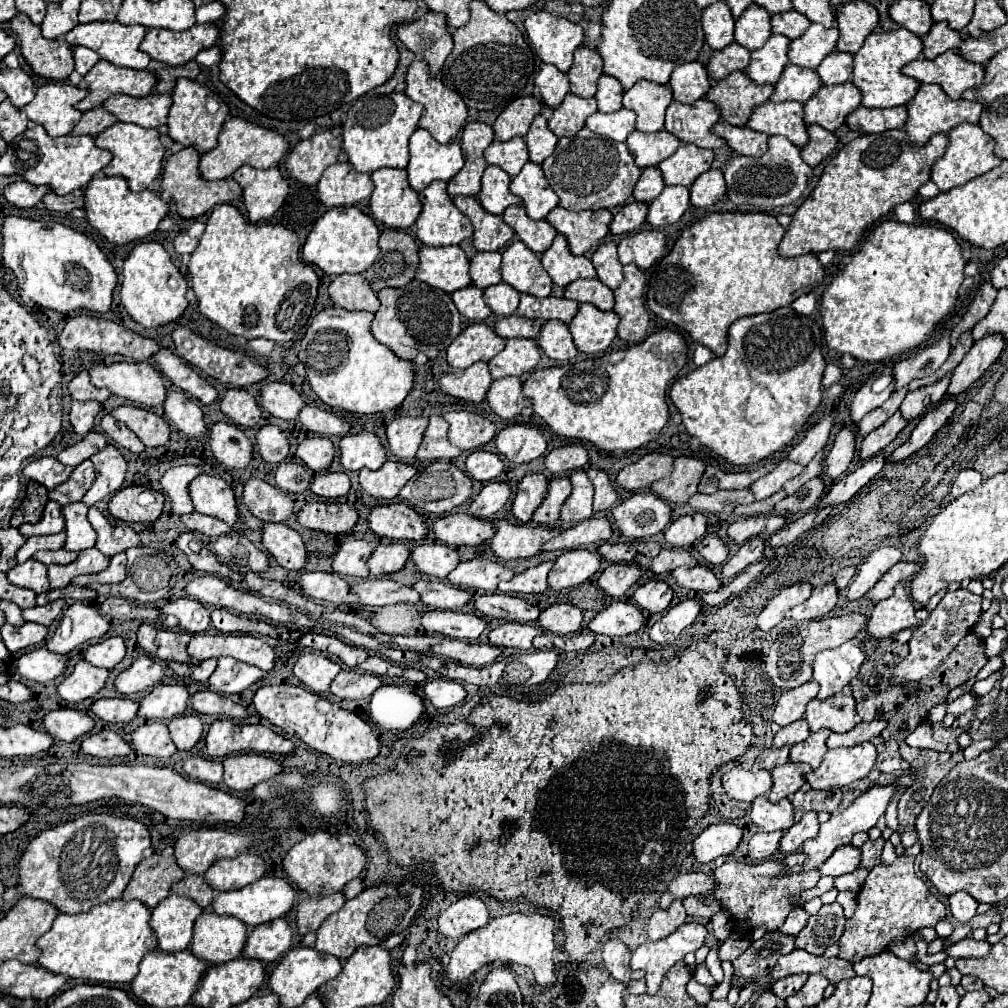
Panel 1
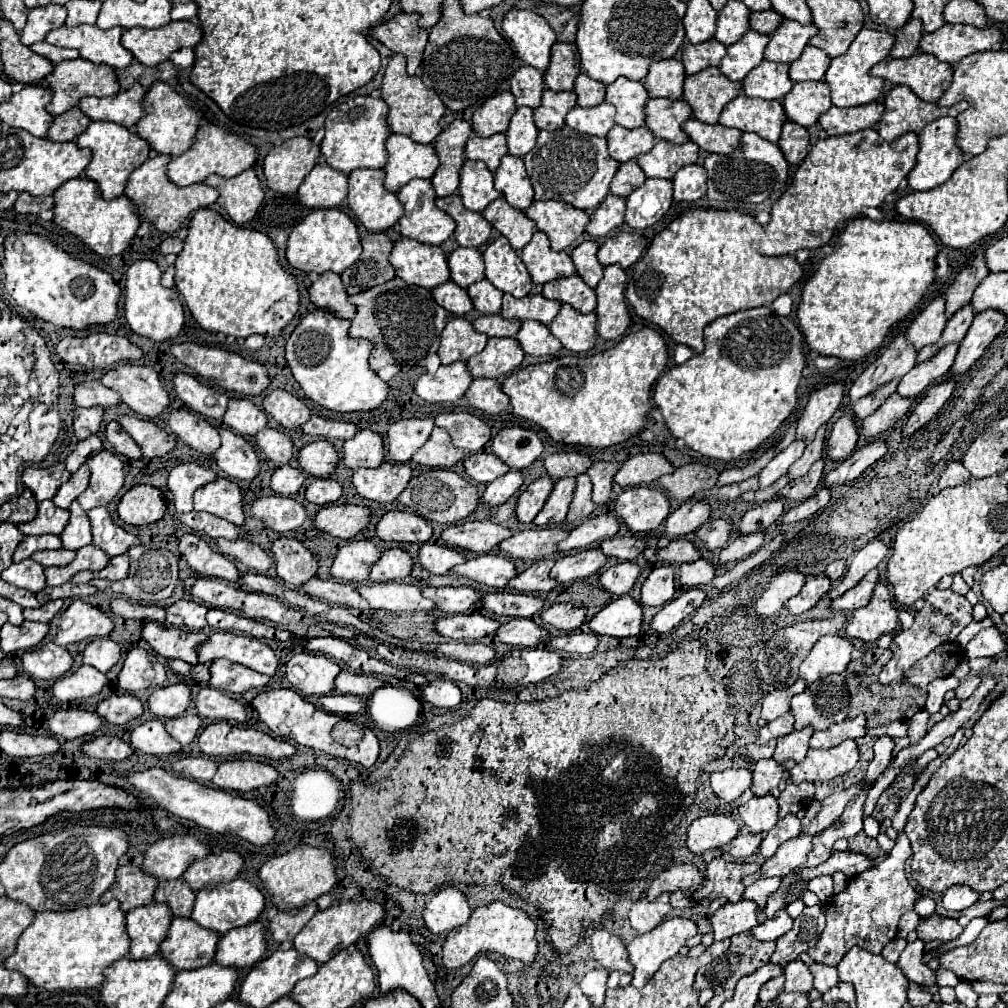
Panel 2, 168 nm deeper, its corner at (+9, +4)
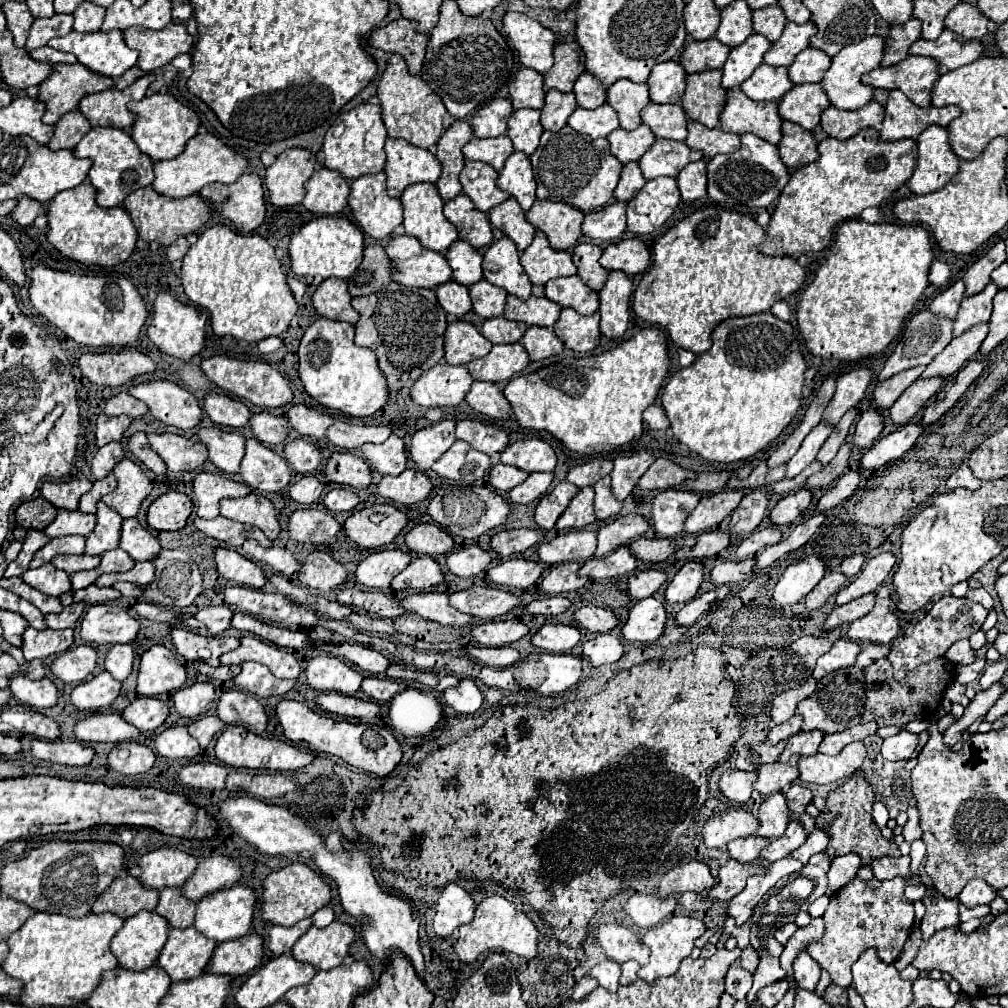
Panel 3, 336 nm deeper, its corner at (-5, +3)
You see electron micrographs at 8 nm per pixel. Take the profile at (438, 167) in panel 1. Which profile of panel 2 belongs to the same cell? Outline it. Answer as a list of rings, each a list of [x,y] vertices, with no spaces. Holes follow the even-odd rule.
[[[389,135],[385,141],[389,153],[385,169],[385,189],[397,193],[407,181],[421,177],[431,179],[439,167],[433,145],[421,145],[405,135]]]

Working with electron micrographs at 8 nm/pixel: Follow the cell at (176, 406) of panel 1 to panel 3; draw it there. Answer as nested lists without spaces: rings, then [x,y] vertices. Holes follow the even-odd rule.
[[[195,428],[197,438],[207,446],[209,460],[223,472],[235,474],[239,460],[245,452],[245,438],[237,432],[225,432],[221,428]]]

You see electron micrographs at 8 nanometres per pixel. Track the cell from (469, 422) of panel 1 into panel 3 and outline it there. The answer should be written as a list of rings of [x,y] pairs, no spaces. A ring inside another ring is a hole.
[[[459,420],[457,422],[457,438],[469,442],[475,450],[493,456],[497,452],[503,452],[509,444],[509,438],[503,430],[497,426],[485,424],[481,420]]]

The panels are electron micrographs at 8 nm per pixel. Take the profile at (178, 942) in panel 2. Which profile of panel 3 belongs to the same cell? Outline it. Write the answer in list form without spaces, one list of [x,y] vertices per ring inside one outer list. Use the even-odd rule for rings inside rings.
[[[171,928],[165,948],[157,964],[171,976],[173,982],[191,980],[205,972],[217,942],[201,936],[191,928]]]

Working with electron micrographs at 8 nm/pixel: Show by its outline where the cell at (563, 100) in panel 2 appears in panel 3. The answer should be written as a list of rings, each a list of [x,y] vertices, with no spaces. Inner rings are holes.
[[[547,90],[547,98],[545,98],[545,106],[541,110],[541,126],[545,130],[551,132],[559,132],[569,116],[575,112],[577,108],[577,100],[575,94],[563,94],[557,90]]]

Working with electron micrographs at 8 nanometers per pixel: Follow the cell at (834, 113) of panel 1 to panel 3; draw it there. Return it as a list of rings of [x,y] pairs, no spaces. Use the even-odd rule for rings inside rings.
[[[795,84],[787,96],[781,98],[779,114],[783,120],[813,130],[821,122],[821,112],[829,106],[831,102],[821,84]]]

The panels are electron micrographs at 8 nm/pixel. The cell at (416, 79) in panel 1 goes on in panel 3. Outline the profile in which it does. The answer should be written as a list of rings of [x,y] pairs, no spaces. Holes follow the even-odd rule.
[[[393,54],[389,58],[387,68],[385,68],[379,88],[377,88],[377,96],[381,100],[383,122],[387,126],[389,138],[403,138],[421,148],[433,148],[439,142],[441,134],[445,132],[443,116],[447,114],[447,108],[445,108],[443,100],[429,88],[429,84],[425,80],[409,74],[403,56]]]

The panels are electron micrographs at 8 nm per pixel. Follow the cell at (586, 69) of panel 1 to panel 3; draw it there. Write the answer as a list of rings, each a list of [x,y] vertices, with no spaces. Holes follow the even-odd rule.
[[[577,42],[571,44],[555,44],[555,64],[545,74],[545,88],[555,88],[559,92],[573,92],[575,80],[581,72],[585,72],[581,50]]]

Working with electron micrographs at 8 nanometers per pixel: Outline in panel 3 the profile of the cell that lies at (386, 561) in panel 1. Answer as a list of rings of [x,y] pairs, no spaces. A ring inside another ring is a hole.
[[[419,556],[419,558],[413,558],[409,562],[409,566],[393,578],[391,588],[395,592],[405,590],[405,588],[425,590],[425,588],[441,584],[441,582],[443,582],[441,566],[431,556]]]

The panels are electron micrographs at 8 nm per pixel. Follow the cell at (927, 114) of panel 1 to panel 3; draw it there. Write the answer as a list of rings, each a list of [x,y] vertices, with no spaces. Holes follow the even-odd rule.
[[[891,90],[889,102],[885,106],[885,118],[881,128],[881,138],[887,142],[903,140],[903,138],[917,138],[923,128],[931,124],[949,126],[959,116],[957,106],[945,106],[945,108],[921,108],[913,104],[903,92]]]

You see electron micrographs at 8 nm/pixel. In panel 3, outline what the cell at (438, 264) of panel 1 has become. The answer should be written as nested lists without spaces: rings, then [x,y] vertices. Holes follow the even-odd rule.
[[[395,234],[387,244],[387,256],[393,262],[393,280],[409,288],[437,288],[453,276],[447,258],[423,248],[415,236]]]

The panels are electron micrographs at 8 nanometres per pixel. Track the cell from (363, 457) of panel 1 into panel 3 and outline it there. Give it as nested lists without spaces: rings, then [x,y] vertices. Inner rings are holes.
[[[391,434],[381,444],[363,444],[361,446],[367,462],[381,474],[401,474],[407,464],[403,440],[397,434]]]

